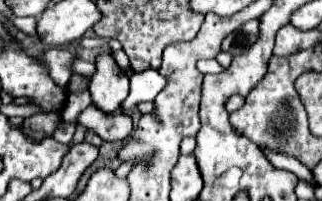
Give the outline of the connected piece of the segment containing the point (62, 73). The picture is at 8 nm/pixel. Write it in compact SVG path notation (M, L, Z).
M50 49L38 57L38 61L50 69L50 75L58 87L68 87L72 59L72 53L66 49Z

